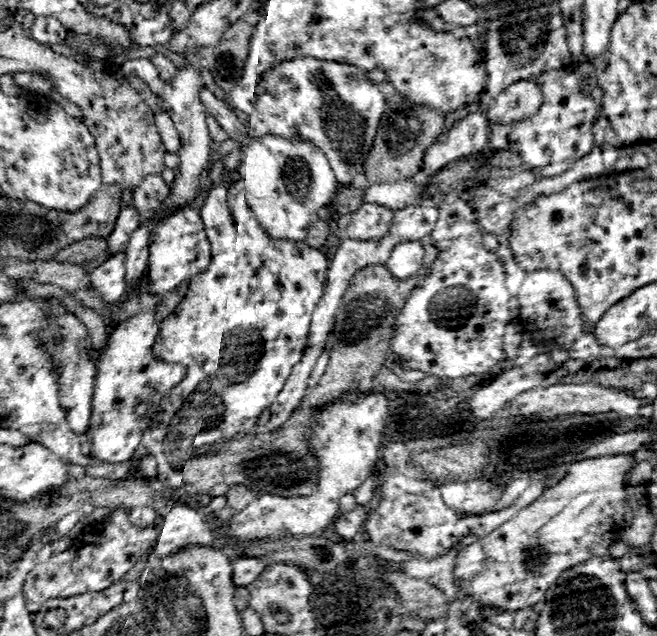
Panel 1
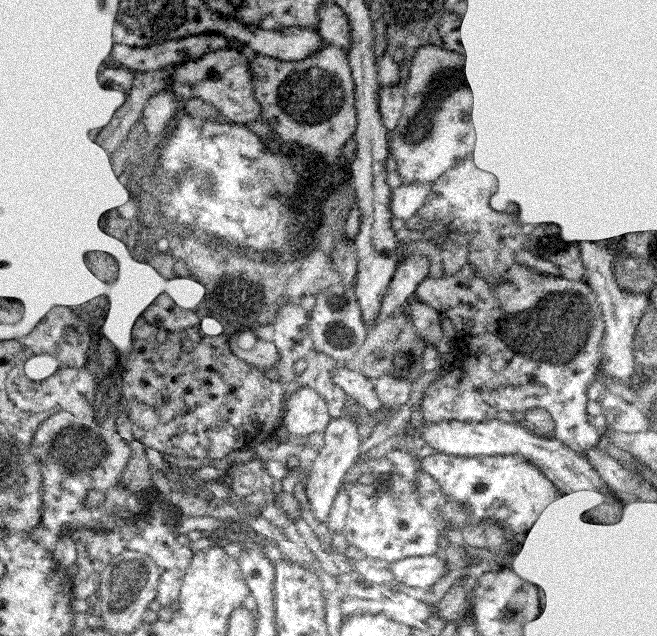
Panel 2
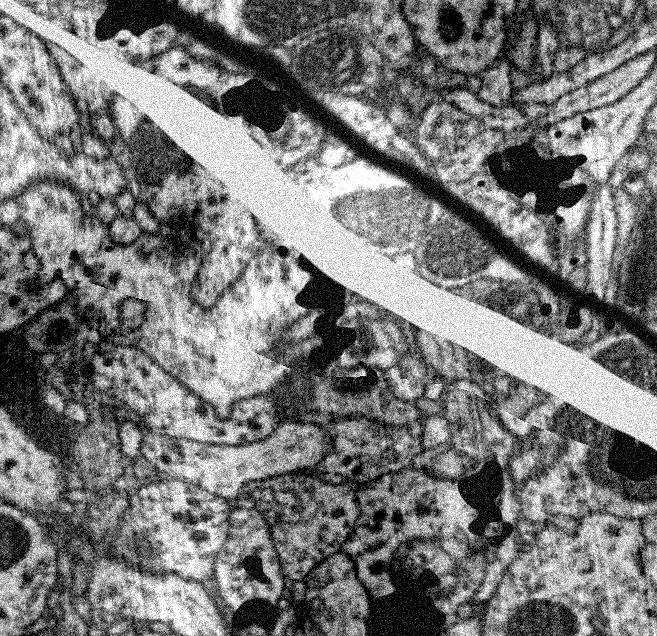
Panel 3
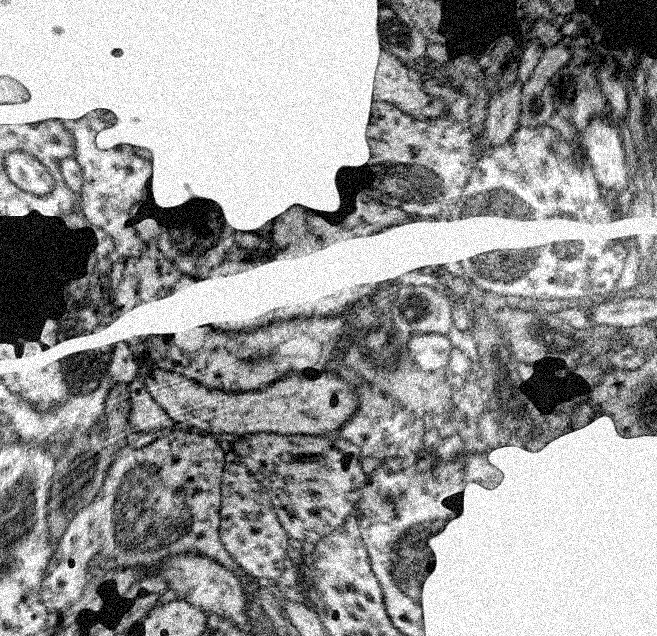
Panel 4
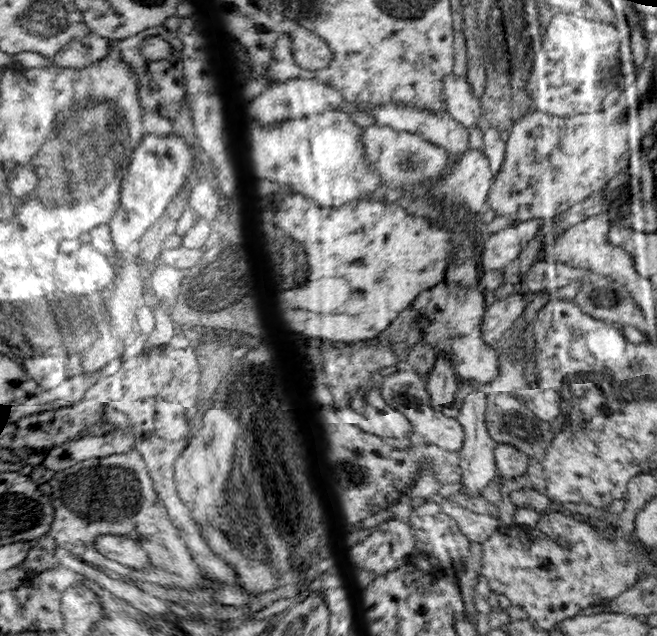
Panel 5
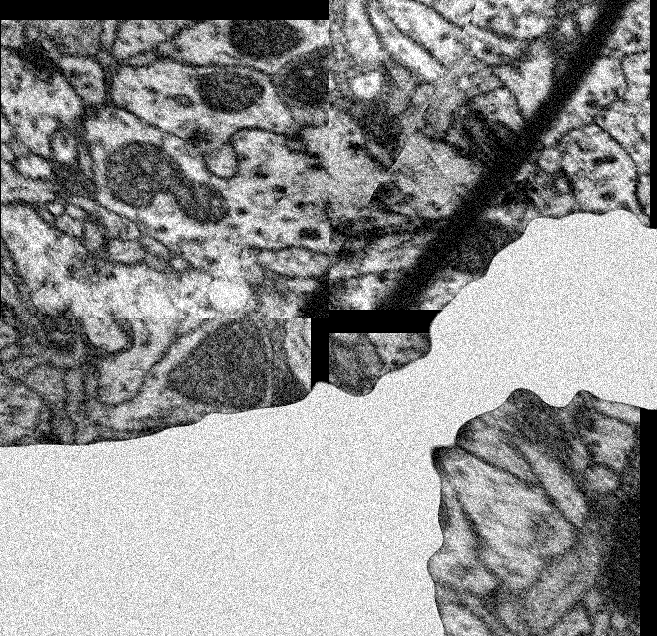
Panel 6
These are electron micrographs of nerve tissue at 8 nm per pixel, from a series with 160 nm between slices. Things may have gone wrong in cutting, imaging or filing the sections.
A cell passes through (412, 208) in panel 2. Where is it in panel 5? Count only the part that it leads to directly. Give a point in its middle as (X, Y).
(499, 251)

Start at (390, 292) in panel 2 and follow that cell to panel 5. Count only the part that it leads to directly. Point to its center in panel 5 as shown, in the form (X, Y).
(503, 313)

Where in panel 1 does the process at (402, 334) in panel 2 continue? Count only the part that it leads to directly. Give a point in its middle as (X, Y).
(406, 130)

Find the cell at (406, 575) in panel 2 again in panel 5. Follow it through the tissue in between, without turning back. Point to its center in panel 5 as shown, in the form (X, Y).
(610, 629)

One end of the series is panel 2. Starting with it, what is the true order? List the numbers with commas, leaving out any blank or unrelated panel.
2, 5, 1, 6, 3, 4

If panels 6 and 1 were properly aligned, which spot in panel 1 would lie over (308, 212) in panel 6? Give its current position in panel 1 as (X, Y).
(282, 288)

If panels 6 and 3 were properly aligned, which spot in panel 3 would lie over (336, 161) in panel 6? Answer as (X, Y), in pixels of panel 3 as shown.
(62, 507)

